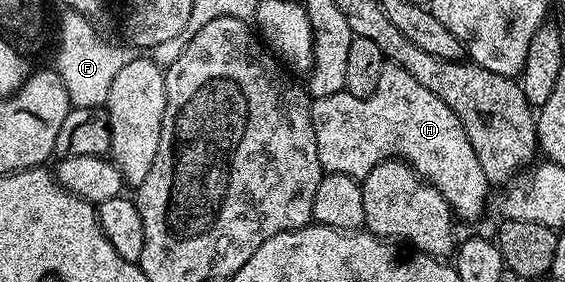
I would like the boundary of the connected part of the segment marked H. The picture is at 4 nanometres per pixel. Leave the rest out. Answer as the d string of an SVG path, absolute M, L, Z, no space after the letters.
M392 63L384 64L377 87L368 98L359 98L348 91L338 91L311 104L313 133L317 137L317 157L324 172L333 175L348 175L362 181L372 169L387 159L398 159L410 164L428 183L433 183L445 197L452 214L460 220L475 219L483 211L491 185L482 172L481 161L469 142L460 119L435 93L421 85L403 67Z

